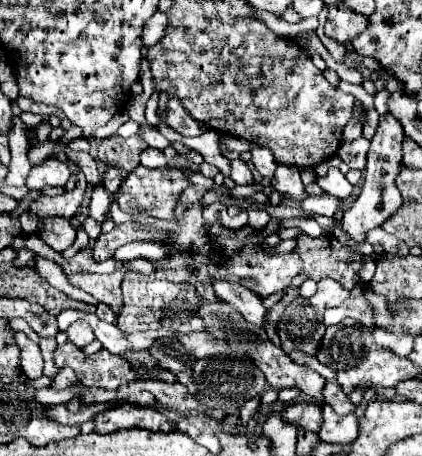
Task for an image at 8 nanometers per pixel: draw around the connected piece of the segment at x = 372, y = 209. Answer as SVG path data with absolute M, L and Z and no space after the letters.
M391 114L381 116L379 128L377 128L377 132L375 132L375 136L371 140L371 148L369 148L369 154L367 154L365 182L363 182L361 194L357 196L353 206L343 214L343 220L341 220L341 230L351 240L355 240L357 244L367 242L367 232L373 230L373 228L383 226L403 202L401 192L397 190L397 184L395 184L397 172L401 172L399 166L403 162L403 148L401 148L403 138L405 138L403 128L401 128L401 124L399 124L399 120L395 116L391 116Z

